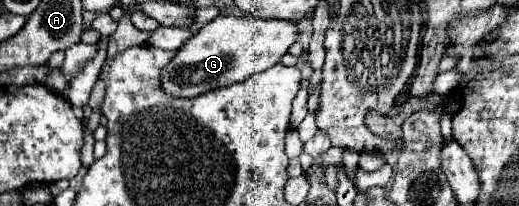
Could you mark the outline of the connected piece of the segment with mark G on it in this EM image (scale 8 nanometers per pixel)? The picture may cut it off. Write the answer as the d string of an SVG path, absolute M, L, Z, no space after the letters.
M217 16L177 50L177 56L161 74L161 86L171 96L193 98L213 88L241 82L255 72L275 66L297 40L297 34L297 22L253 16Z

